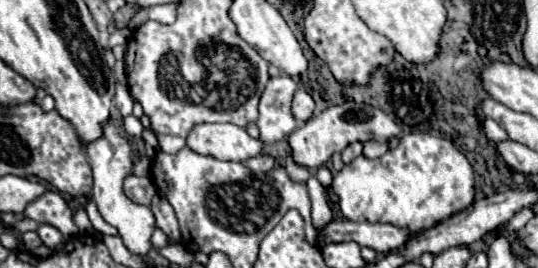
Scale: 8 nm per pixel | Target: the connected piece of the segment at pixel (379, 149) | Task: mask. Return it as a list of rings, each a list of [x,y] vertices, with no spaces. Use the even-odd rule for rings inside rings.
[[[373,139],[363,145],[363,155],[368,158],[378,158],[388,150],[388,142],[379,143]]]

